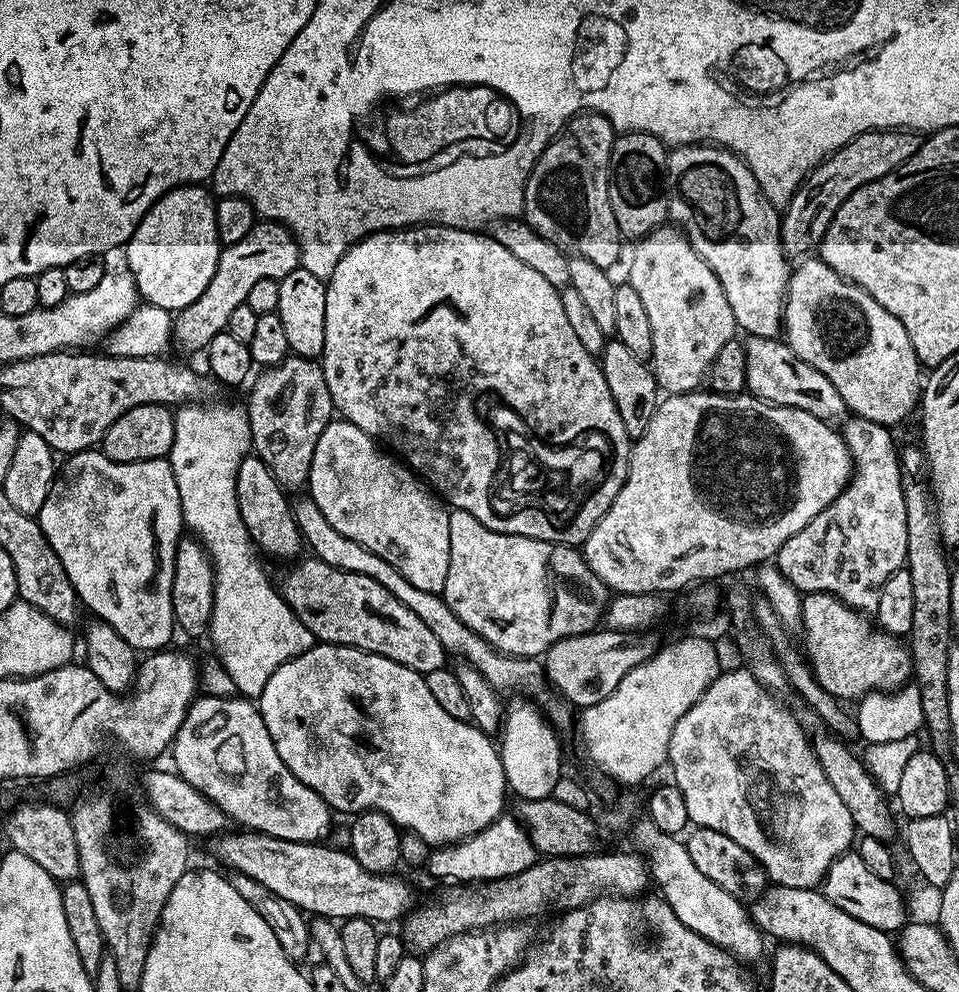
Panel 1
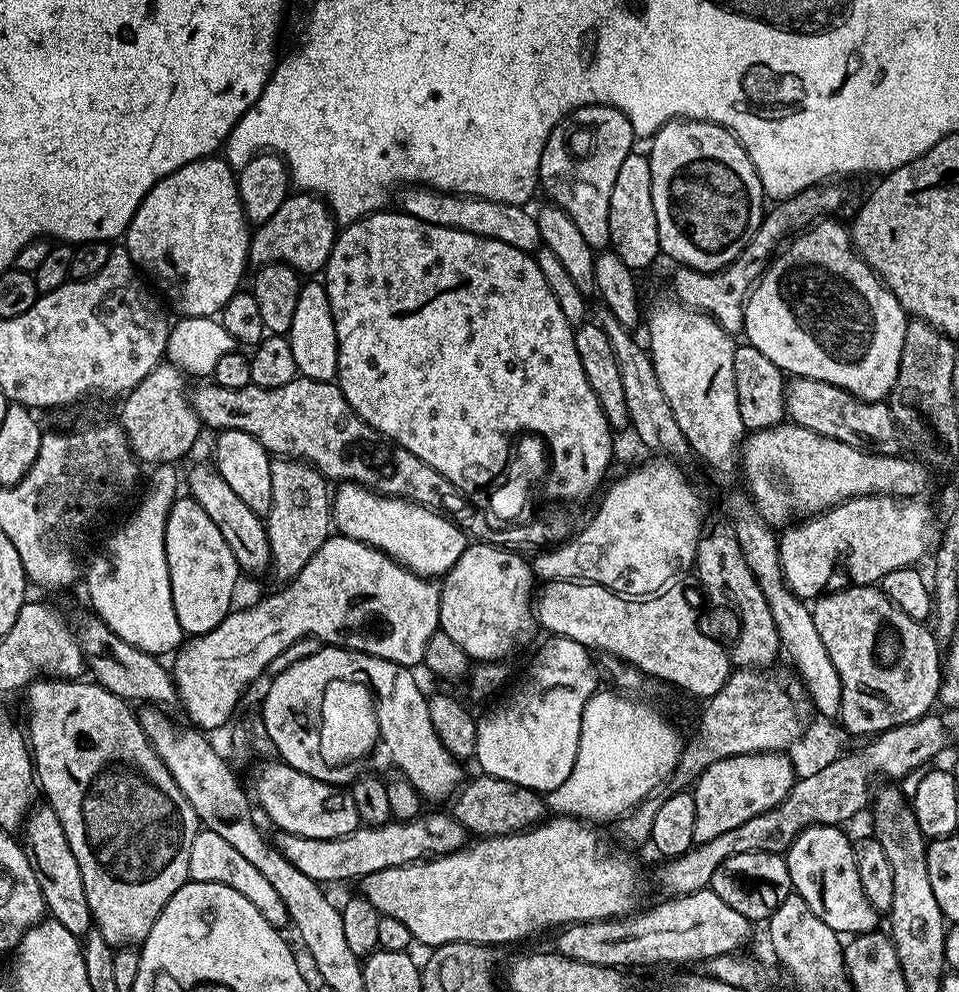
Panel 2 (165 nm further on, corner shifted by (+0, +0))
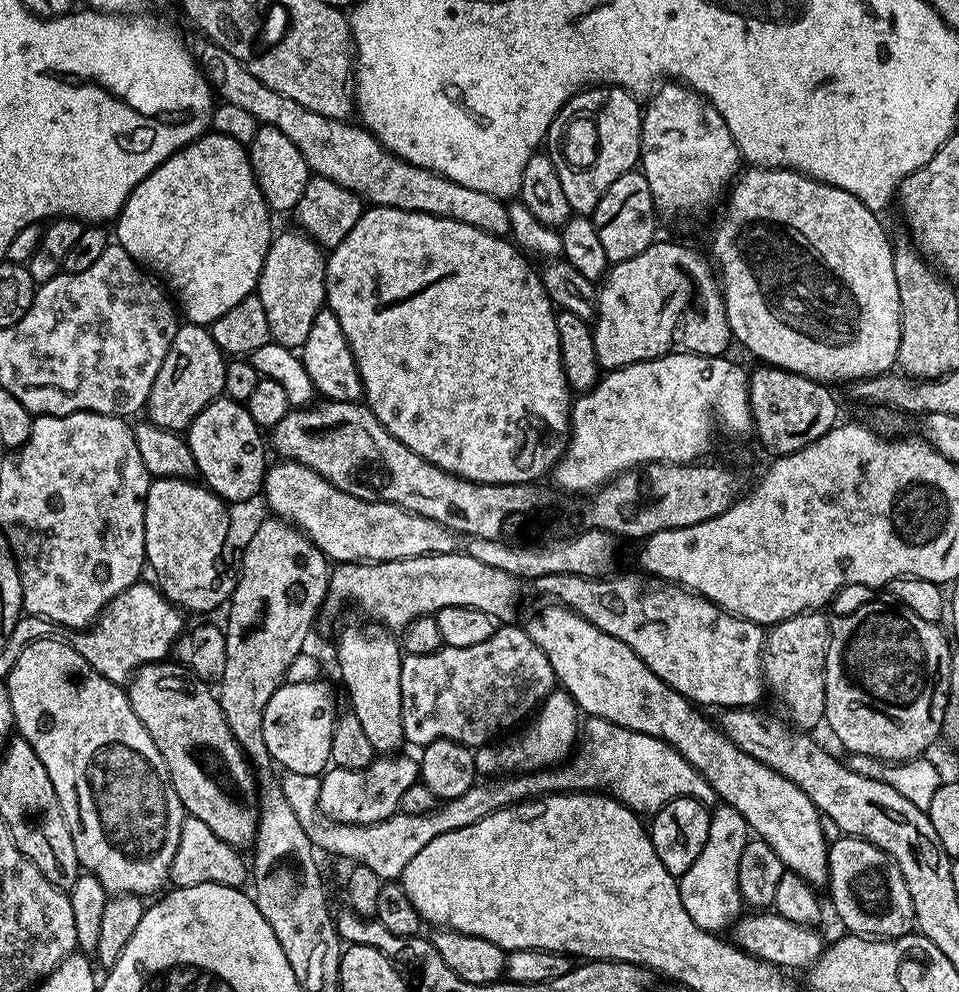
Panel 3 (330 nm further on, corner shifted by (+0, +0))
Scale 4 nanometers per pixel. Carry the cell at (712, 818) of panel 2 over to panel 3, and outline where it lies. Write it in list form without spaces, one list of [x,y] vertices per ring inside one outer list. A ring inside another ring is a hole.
[[[721,803],[719,807],[711,809],[706,842],[698,858],[694,858],[694,866],[690,866],[688,871],[686,883],[692,888],[684,886],[680,889],[682,906],[686,906],[686,914],[690,914],[690,918],[694,918],[694,922],[700,928],[714,933],[719,933],[720,928],[727,929],[741,915],[742,904],[737,896],[736,871],[746,837],[750,832],[748,823],[742,818],[742,814],[738,814],[738,810],[734,810],[731,804]],[[708,864],[720,864],[724,876],[704,876],[708,872]]]

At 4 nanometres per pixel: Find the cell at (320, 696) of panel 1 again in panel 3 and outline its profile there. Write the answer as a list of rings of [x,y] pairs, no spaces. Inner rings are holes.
[[[323,679],[280,685],[280,689],[266,702],[266,714],[262,718],[262,738],[266,738],[266,750],[281,769],[298,774],[320,776],[329,767],[332,758],[332,735],[338,719],[336,700],[332,688]]]

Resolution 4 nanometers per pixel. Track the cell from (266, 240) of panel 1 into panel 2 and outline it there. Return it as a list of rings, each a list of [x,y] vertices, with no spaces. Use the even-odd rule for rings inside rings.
[[[297,191],[278,206],[278,211],[272,215],[267,222],[255,225],[248,242],[248,259],[253,265],[263,266],[265,264],[288,264],[292,269],[301,274],[320,274],[328,267],[328,259],[332,248],[336,244],[338,225],[331,208],[324,203],[319,196],[313,196],[311,192]]]

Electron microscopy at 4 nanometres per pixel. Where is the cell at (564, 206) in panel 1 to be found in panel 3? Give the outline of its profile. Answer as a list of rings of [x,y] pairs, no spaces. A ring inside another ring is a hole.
[[[589,86],[570,97],[562,106],[548,131],[546,148],[551,153],[554,166],[558,170],[558,179],[562,181],[562,191],[566,193],[566,202],[570,202],[573,213],[591,214],[598,206],[602,194],[610,190],[614,178],[633,171],[640,159],[640,117],[642,104],[633,93],[615,86]]]

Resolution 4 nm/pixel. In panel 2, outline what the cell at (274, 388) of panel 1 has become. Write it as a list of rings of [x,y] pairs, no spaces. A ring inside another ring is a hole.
[[[276,458],[270,466],[270,498],[270,510],[266,513],[270,568],[276,571],[278,579],[284,580],[280,582],[291,582],[330,535],[330,484],[317,468],[299,458]]]

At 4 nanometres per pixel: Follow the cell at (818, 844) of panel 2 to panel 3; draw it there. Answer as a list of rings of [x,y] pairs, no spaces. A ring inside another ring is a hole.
[[[548,602],[537,616],[532,616],[526,621],[526,627],[530,638],[534,638],[538,646],[542,646],[542,654],[550,658],[550,666],[554,670],[559,687],[570,694],[577,709],[585,717],[597,716],[626,730],[650,734],[654,738],[665,740],[678,754],[682,754],[682,758],[686,758],[686,762],[690,762],[690,766],[694,766],[694,770],[698,770],[698,774],[702,774],[702,778],[706,778],[713,793],[723,803],[731,804],[734,810],[738,810],[738,814],[742,814],[749,829],[771,846],[787,871],[796,872],[806,883],[813,886],[823,885],[827,881],[829,841],[824,840],[824,828],[820,825],[822,817],[817,812],[814,802],[810,802],[810,798],[806,798],[806,794],[798,790],[798,786],[794,786],[790,778],[782,778],[782,774],[750,758],[750,754],[734,746],[734,742],[730,742],[730,738],[726,738],[715,723],[710,724],[699,713],[701,711],[697,705],[675,692],[666,682],[662,682],[662,678],[658,678],[658,674],[654,674],[654,670],[650,670],[646,662],[642,662],[642,658],[638,658],[638,654],[634,654],[634,650],[626,646],[626,642],[618,642],[618,638],[606,634],[606,630],[598,630],[598,626],[579,616],[573,608]]]

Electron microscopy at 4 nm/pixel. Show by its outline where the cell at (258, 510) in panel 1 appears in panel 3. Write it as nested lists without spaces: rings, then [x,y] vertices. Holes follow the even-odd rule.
[[[227,398],[210,401],[186,430],[199,479],[229,505],[235,506],[261,495],[266,471],[266,440],[260,436],[263,436],[262,429],[250,418],[247,407],[239,400]]]

